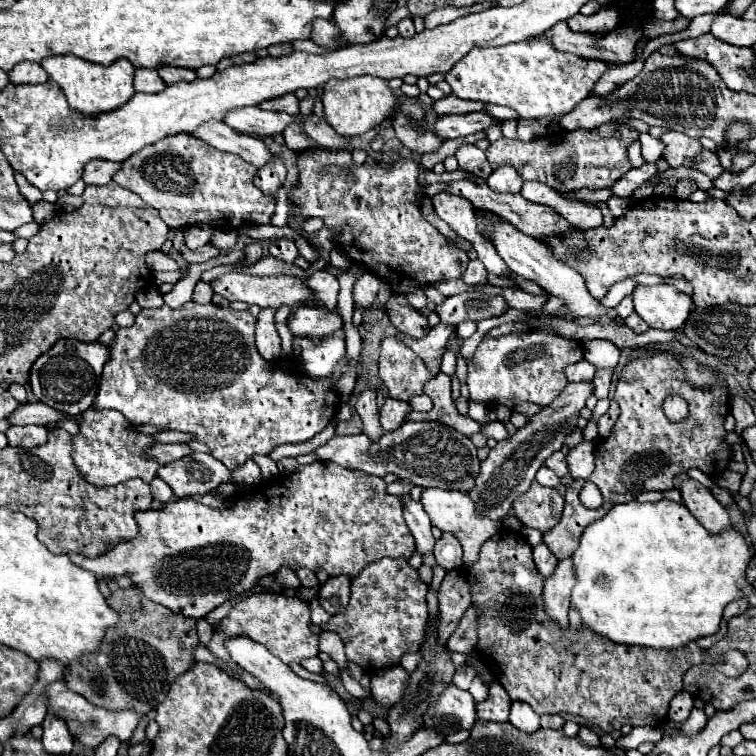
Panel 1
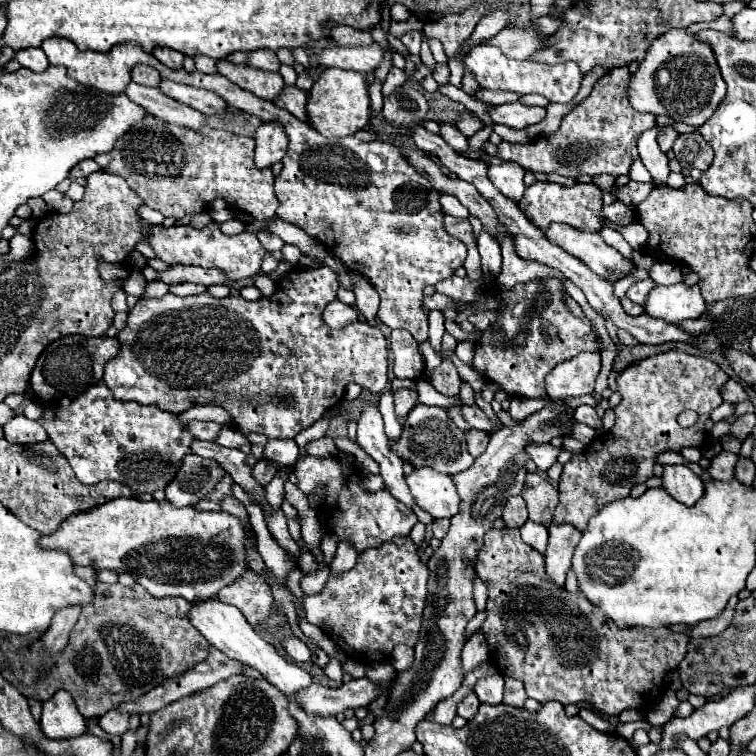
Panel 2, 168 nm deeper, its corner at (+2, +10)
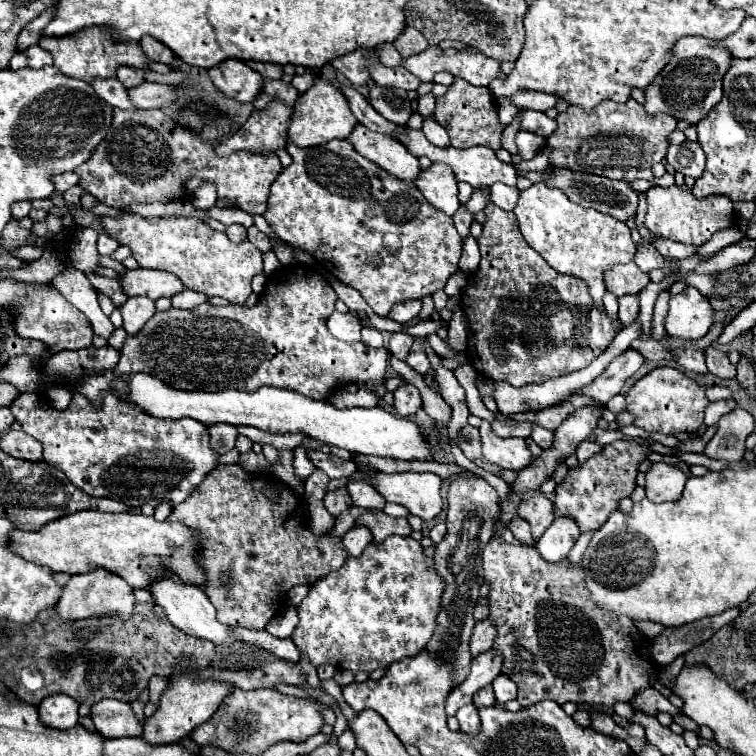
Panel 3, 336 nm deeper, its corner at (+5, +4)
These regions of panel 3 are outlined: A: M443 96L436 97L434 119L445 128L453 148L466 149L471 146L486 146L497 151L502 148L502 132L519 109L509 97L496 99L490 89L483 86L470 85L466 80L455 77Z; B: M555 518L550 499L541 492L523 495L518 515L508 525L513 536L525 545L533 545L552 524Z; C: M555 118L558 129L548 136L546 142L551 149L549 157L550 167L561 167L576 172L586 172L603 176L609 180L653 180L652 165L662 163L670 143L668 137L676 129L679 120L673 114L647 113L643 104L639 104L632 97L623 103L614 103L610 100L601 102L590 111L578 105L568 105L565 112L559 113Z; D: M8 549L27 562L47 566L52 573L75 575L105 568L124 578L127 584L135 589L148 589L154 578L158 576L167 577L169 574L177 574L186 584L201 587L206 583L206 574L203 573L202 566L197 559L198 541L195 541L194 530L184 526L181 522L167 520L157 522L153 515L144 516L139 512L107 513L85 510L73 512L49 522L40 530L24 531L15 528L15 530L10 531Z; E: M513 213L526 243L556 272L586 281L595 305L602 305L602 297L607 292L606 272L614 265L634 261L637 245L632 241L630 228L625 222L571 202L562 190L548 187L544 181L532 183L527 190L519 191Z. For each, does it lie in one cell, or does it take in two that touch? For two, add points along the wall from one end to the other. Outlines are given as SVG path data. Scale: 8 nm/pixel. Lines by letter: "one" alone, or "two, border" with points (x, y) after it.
A: two, border (497, 99), (497, 118), (505, 126)
B: two, border (517, 516), (521, 517), (529, 525), (530, 535), (534, 541)
C: one
D: one
E: one

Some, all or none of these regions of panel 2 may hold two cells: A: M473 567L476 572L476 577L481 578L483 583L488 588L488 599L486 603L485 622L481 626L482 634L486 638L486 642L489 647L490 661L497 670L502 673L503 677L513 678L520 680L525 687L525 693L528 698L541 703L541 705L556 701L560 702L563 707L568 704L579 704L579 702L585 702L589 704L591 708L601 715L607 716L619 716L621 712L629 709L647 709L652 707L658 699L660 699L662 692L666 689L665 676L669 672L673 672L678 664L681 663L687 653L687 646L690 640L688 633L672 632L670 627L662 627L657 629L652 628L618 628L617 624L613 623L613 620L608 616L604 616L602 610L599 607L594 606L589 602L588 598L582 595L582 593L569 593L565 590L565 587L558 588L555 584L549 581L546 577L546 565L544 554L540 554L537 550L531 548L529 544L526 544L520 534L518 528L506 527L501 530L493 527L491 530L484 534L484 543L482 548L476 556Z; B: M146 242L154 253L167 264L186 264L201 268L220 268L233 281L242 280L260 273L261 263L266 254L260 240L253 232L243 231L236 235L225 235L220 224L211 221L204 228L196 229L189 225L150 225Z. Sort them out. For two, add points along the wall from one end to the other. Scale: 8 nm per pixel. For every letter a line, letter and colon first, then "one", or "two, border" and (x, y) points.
A: one
B: one

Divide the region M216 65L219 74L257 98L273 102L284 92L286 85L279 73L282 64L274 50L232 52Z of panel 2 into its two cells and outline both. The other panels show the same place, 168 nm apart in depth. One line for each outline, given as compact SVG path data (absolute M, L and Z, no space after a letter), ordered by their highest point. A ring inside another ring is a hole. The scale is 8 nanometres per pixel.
M269 49L232 52L225 57L225 61L235 65L250 66L250 68L271 72L279 71L279 67L282 65L275 51Z
M225 59L218 60L216 65L219 74L257 98L273 102L284 92L286 85L279 71L271 72L250 68L250 66L235 65L226 62Z

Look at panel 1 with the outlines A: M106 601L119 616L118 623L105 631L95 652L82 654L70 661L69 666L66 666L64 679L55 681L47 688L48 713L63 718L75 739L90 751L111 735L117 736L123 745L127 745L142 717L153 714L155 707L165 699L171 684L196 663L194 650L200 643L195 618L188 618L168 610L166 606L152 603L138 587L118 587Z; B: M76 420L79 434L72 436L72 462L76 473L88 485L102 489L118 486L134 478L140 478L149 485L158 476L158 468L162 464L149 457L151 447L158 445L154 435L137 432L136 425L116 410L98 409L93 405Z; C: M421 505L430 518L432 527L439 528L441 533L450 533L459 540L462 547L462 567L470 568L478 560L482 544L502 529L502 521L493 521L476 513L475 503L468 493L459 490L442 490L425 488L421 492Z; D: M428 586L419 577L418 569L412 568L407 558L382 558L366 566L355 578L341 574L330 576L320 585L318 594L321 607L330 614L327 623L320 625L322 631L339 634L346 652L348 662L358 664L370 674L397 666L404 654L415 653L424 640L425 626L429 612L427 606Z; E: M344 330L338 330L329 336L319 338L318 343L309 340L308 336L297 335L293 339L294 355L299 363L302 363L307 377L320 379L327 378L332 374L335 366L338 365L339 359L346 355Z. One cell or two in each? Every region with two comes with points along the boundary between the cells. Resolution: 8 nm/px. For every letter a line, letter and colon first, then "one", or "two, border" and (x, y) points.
A: two, border (64, 679), (68, 689), (75, 691), (90, 703), (113, 710), (133, 709), (142, 716)
B: one
C: one
D: two, border (351, 578), (349, 582), (349, 599), (344, 610), (330, 616)
E: one

